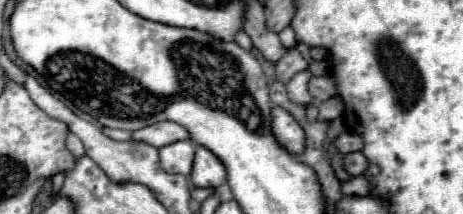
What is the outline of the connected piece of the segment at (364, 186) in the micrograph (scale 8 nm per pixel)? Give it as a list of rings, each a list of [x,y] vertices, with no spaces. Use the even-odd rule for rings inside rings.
[[[354,177],[348,183],[342,183],[342,193],[344,195],[358,195],[358,197],[366,197],[372,193],[372,185],[366,177]]]

